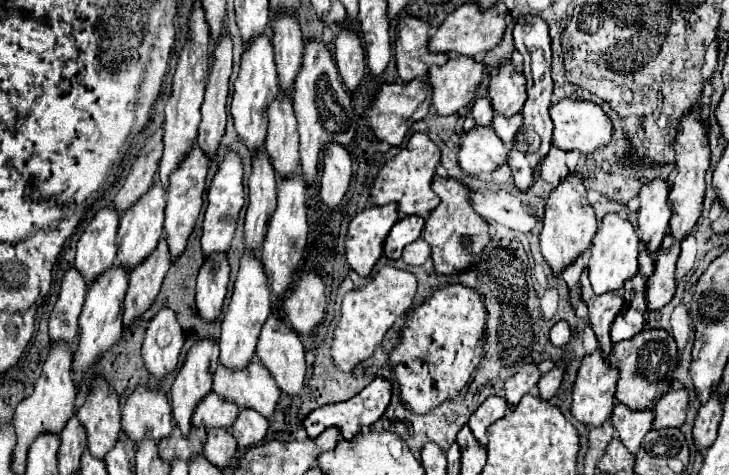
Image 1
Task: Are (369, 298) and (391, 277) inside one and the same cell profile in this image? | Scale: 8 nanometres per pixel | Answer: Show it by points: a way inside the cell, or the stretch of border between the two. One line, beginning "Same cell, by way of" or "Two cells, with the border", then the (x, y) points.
Same cell, by way of (381, 291)

